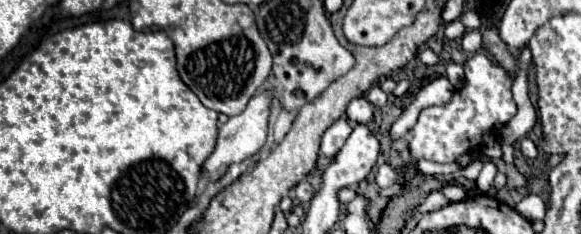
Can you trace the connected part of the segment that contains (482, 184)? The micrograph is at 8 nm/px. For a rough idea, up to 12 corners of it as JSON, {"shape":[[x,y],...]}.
{"shape":[[485,160],[477,176],[477,188],[495,196],[495,164]]}

